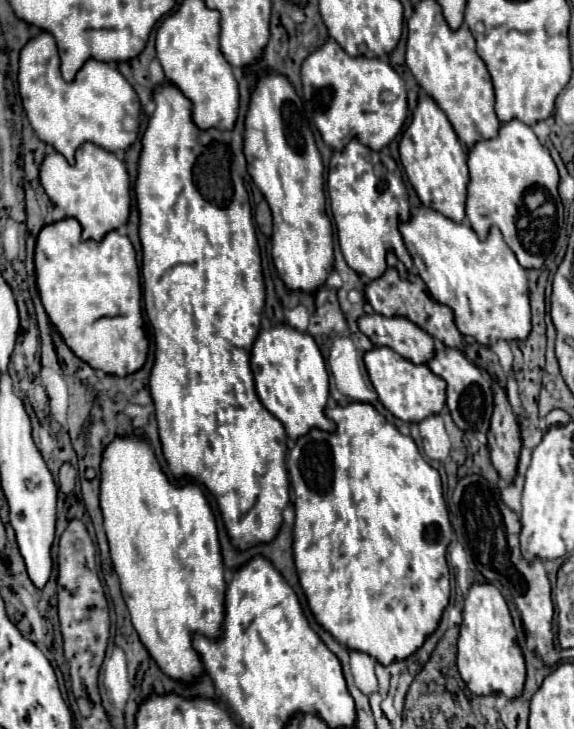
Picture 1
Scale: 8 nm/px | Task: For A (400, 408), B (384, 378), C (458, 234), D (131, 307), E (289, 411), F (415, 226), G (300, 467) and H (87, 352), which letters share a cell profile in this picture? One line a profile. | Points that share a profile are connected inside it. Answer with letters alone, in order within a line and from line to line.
A B
C F
D H
E
G

